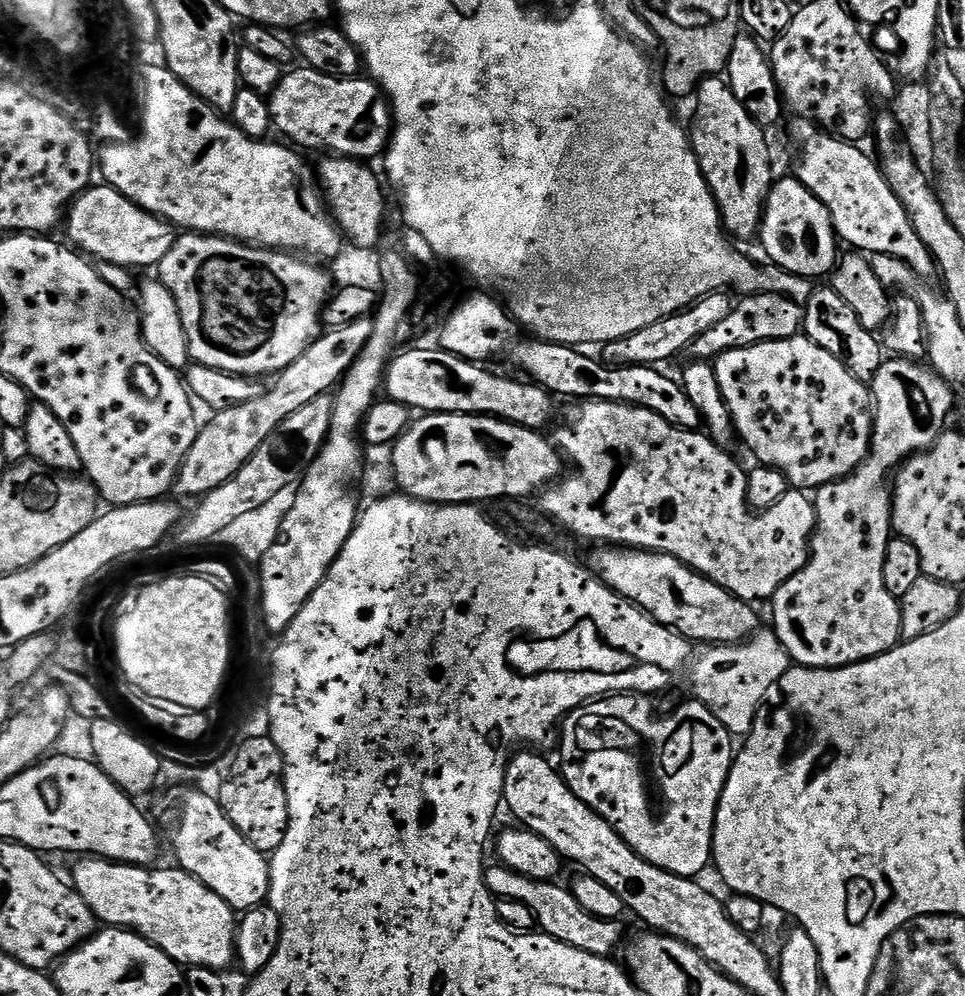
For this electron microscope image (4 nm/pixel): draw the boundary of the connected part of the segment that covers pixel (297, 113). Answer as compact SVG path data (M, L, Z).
M299 67L285 71L268 100L273 129L301 149L325 148L325 153L353 158L379 157L387 149L394 127L389 101L379 84L371 78L331 76Z

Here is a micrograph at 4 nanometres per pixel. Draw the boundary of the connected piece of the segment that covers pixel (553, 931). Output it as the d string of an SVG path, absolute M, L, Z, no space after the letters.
M499 862L493 864L493 868L491 865L484 870L484 881L493 897L496 900L513 900L522 902L522 906L530 906L530 910L534 910L537 925L545 936L552 936L558 942L566 942L566 946L586 950L586 954L606 957L611 957L612 951L620 943L621 945L625 943L623 923L620 920L607 920L590 914L590 910L586 910L582 902L574 898L571 887L564 885L563 888L560 882L550 880L526 878L526 874L518 874L513 868L507 868L504 864Z

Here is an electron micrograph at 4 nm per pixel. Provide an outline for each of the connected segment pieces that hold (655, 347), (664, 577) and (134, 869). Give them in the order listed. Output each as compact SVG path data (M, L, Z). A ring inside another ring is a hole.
M724 290L712 292L701 298L697 304L670 314L659 322L646 326L643 330L638 330L634 334L626 334L626 338L611 340L602 348L604 363L664 366L667 360L674 359L679 352L687 353L692 347L694 338L706 334L706 330L710 330L715 324L722 322L722 318L726 318L726 314L730 314L730 310L734 307L734 300L733 297L728 297L726 292Z
M596 546L591 550L586 567L600 578L605 588L613 588L658 623L675 628L689 642L705 640L708 646L739 644L761 627L760 616L749 601L731 596L725 588L695 572L677 556L623 546Z
M98 856L80 858L72 868L71 883L76 892L90 906L101 925L113 928L126 928L137 932L154 946L161 948L171 960L181 966L193 968L214 968L228 970L233 967L236 955L237 913L214 890L210 890L198 878L179 866L160 868L161 866L141 866L138 864L118 864L115 860L102 860Z

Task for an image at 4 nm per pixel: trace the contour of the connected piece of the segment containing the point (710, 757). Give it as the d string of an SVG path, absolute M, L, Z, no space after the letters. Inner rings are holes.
M613 694L581 704L573 712L568 713L559 725L560 760L558 759L558 764L562 769L565 782L578 794L578 798L585 800L598 815L606 818L606 822L610 822L610 826L614 826L616 833L642 859L675 876L696 878L699 877L698 874L704 867L709 867L712 864L712 839L714 838L714 826L716 825L716 811L720 805L720 795L726 786L726 778L732 769L734 759L734 744L732 748L732 740L734 740L734 736L733 733L726 730L726 726L722 726L722 722L718 722L718 718L714 718L712 709L701 704L695 698L689 699L689 704L678 705L673 712L668 712L665 716L656 716L656 708L652 705L652 700L653 697L648 694ZM636 732L644 732L644 737L636 736ZM592 740L601 740L604 745L601 748L594 749L592 752Z

